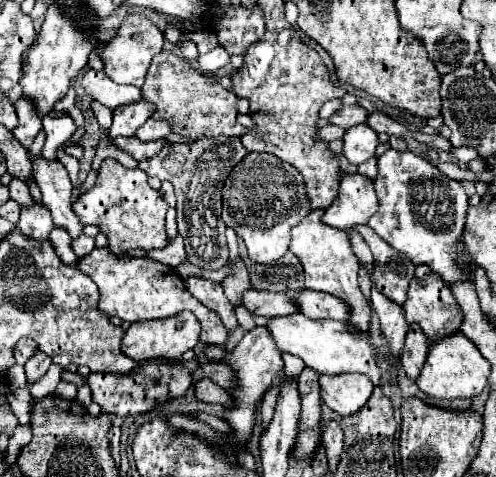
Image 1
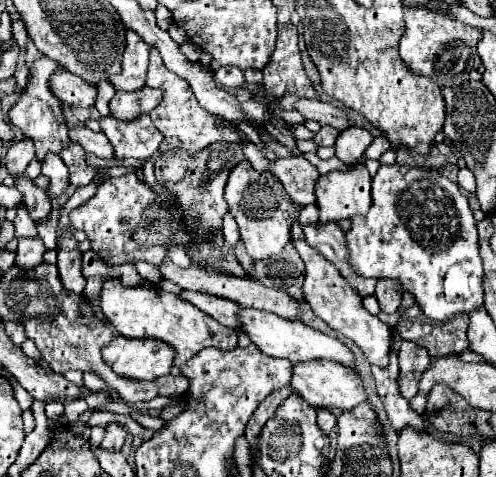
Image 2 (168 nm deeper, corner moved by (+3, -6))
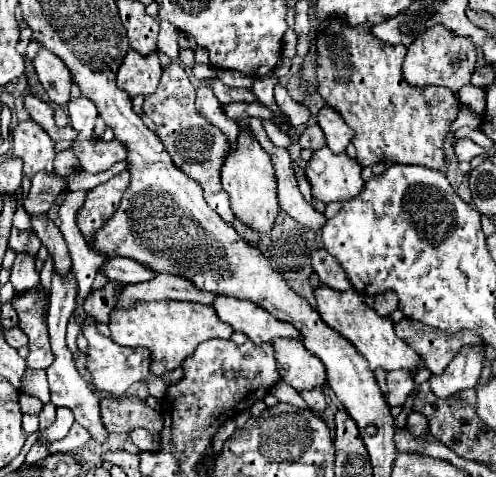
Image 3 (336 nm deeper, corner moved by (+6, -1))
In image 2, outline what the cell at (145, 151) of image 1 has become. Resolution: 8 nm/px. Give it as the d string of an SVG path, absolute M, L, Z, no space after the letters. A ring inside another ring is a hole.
M83 126L83 128L71 128L69 136L71 136L71 140L79 142L85 148L85 152L95 154L97 158L109 158L109 160L115 158L115 150L113 150L111 142L101 132L91 132L89 128Z

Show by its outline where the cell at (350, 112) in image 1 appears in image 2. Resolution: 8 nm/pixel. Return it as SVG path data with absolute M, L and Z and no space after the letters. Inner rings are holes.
M323 126L323 128L315 134L313 140L315 140L319 146L333 146L339 134L341 134L341 130L337 130L337 128L333 128L333 126Z

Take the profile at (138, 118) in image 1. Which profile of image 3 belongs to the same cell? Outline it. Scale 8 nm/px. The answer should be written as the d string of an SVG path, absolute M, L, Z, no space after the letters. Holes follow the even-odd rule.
M130 49L118 69L118 87L124 89L130 97L150 95L156 91L160 75L162 67L156 51L140 55L138 51Z

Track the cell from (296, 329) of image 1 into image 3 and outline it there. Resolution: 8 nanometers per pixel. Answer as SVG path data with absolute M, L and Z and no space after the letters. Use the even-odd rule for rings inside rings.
M220 295L212 303L216 315L234 327L234 331L240 331L250 337L256 345L270 343L276 337L294 337L300 339L300 333L290 323L280 323L278 319L272 319L268 311L258 307L252 301Z

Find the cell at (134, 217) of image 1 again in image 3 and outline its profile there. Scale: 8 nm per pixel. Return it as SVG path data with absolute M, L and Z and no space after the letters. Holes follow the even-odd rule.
M128 171L112 177L108 183L102 183L88 191L84 207L78 213L78 227L88 241L88 235L96 233L96 227L102 227L120 205L120 199L128 187Z

